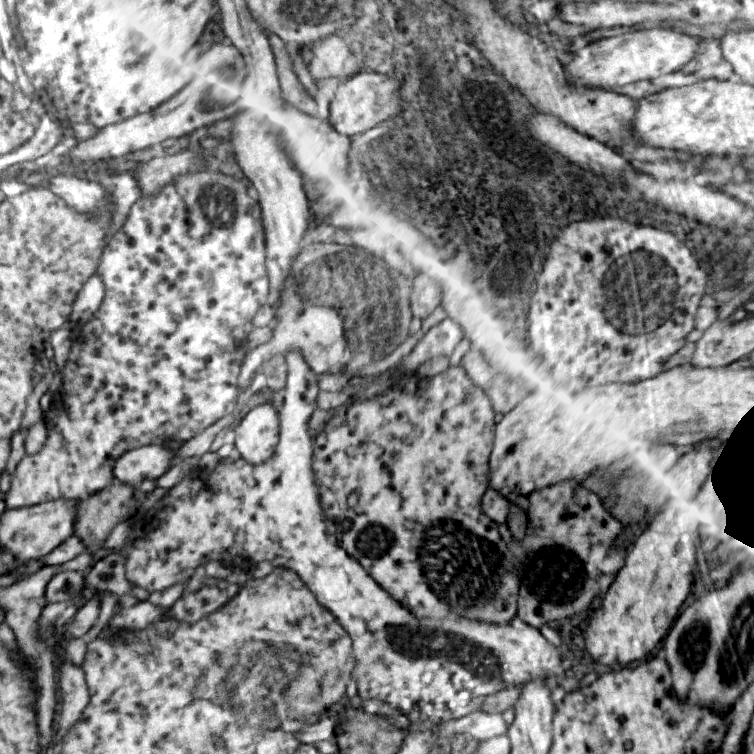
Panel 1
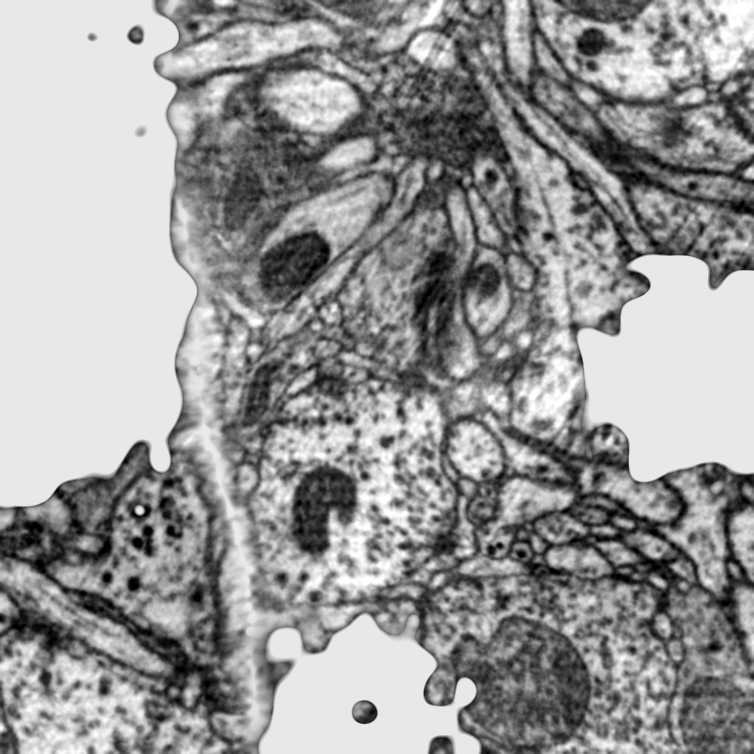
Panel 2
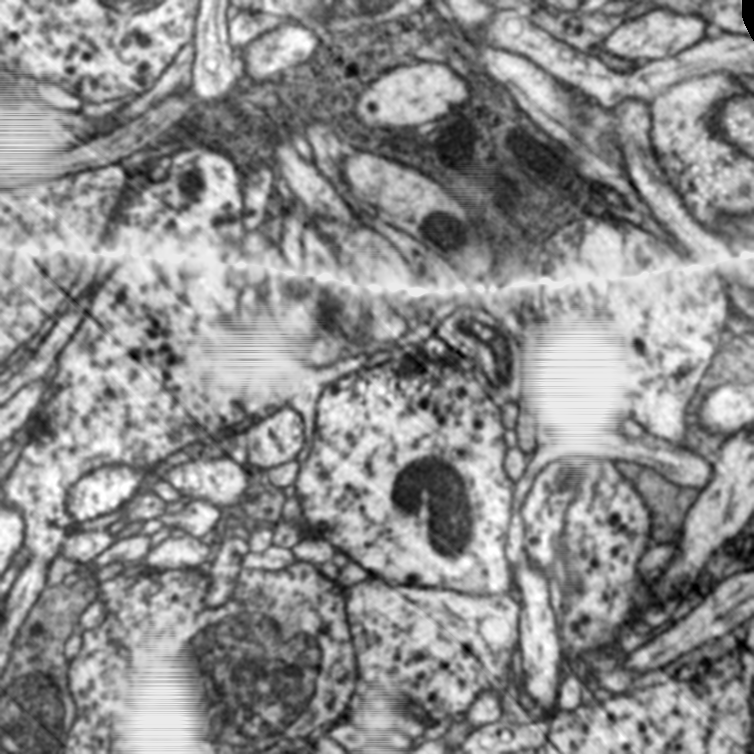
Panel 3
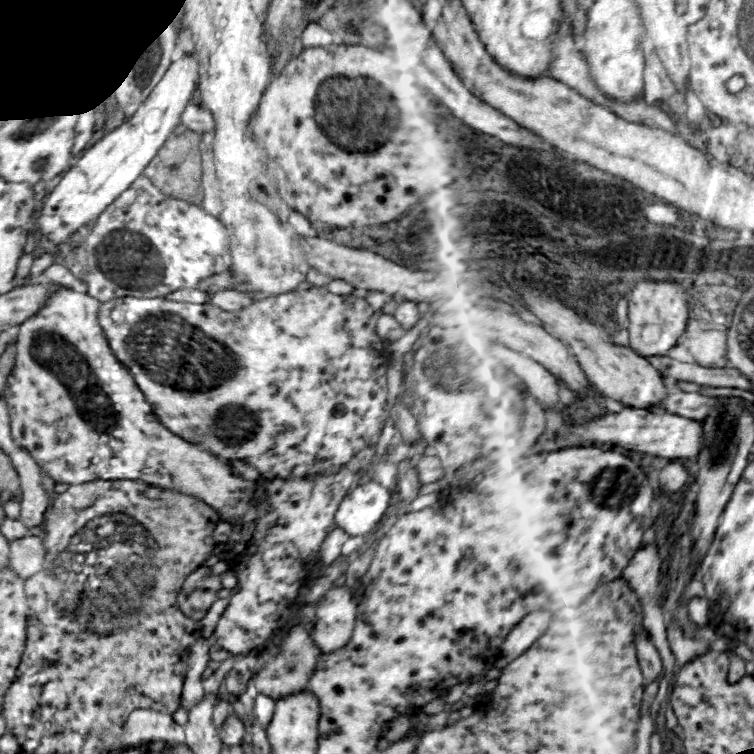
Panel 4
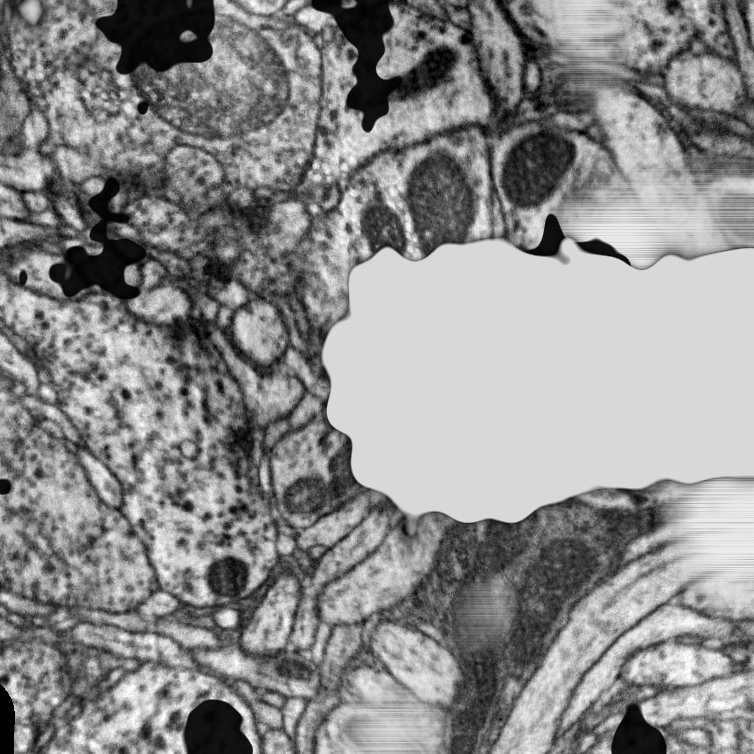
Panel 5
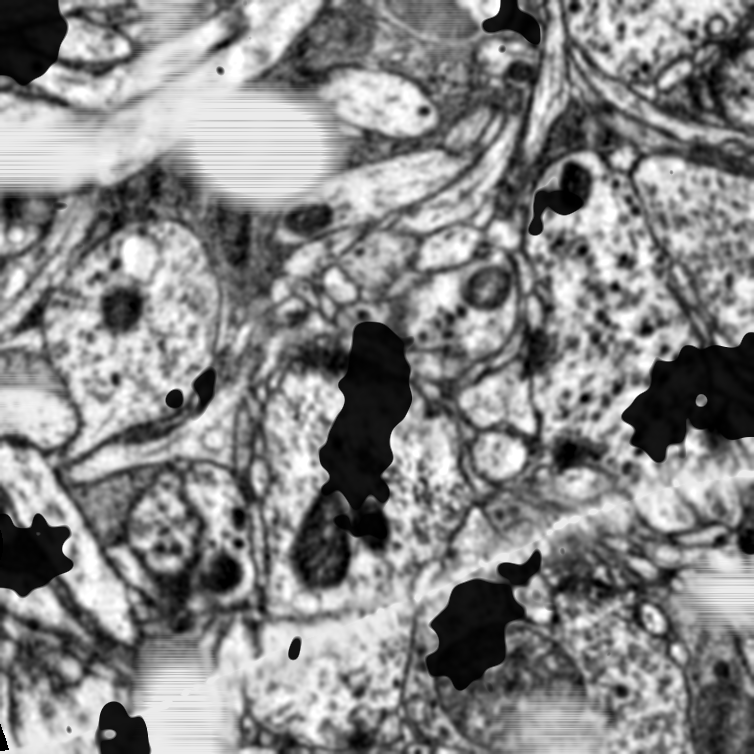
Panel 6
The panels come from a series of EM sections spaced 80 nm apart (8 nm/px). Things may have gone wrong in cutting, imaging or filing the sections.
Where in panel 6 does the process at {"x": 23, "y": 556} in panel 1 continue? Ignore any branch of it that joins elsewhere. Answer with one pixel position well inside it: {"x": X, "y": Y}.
{"x": 659, "y": 506}

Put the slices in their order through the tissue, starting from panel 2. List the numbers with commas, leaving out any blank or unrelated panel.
2, 3, 6, 5, 4, 1

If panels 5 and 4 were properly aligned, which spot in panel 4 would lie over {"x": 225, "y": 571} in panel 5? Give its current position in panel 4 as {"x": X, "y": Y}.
{"x": 612, "y": 496}

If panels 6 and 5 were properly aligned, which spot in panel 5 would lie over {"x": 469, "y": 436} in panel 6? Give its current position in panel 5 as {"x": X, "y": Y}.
{"x": 296, "y": 353}

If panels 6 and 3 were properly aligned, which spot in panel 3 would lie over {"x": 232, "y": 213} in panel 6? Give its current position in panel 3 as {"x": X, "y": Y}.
{"x": 508, "y": 221}

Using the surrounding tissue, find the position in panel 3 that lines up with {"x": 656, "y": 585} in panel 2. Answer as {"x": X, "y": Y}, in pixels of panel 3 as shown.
{"x": 97, "y": 578}

